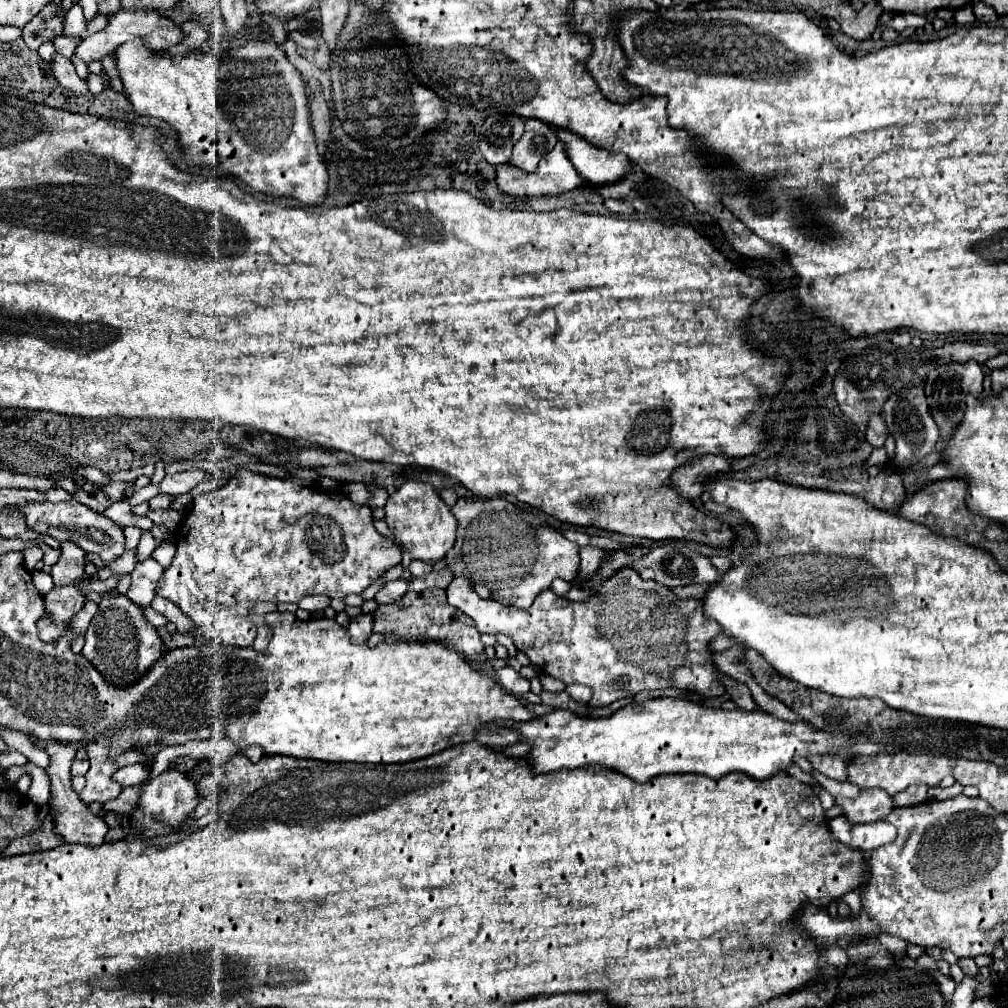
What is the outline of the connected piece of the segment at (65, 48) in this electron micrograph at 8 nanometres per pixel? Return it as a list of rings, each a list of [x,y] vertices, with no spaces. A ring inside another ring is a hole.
[[[57,37],[53,45],[55,45],[57,53],[61,53],[63,57],[71,57],[73,51],[75,51],[75,47],[77,47],[77,41],[71,39],[71,37]]]

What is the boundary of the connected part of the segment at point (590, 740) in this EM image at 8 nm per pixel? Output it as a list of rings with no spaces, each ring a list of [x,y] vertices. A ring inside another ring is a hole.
[[[677,697],[629,703],[611,717],[599,719],[555,709],[535,721],[515,723],[513,729],[531,745],[527,761],[535,773],[603,765],[639,783],[663,773],[701,773],[719,779],[727,773],[741,771],[755,779],[769,779],[785,771],[795,755],[835,753],[845,757],[843,747],[855,743],[849,735],[831,737],[809,723],[787,723],[765,711],[711,709]]]

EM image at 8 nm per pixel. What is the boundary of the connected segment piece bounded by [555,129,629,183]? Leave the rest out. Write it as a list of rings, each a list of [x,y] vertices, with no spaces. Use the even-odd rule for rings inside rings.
[[[555,129],[555,133],[559,141],[565,141],[567,157],[585,181],[607,183],[626,175],[629,161],[623,153],[603,151],[601,147],[585,141],[581,135],[567,133],[567,129]]]

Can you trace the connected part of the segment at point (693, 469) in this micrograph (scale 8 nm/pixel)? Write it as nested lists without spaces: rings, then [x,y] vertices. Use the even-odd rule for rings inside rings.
[[[707,455],[705,461],[693,461],[691,465],[679,467],[673,473],[673,485],[677,491],[685,498],[694,499],[703,493],[703,483],[713,477],[715,473],[723,473],[731,467],[729,459],[717,457],[717,455]]]

